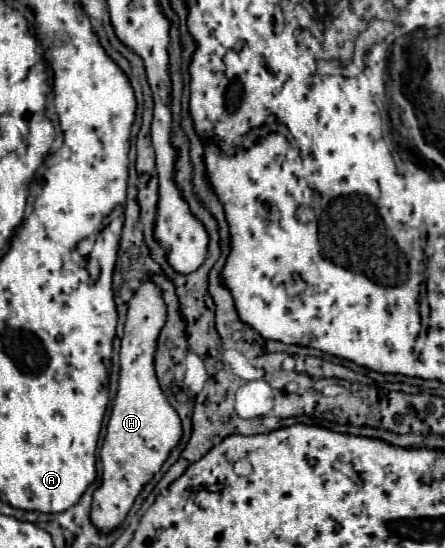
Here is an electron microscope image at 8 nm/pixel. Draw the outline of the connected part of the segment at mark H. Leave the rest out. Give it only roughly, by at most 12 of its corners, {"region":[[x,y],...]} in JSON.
{"region":[[141,281],[91,521],[115,529],[181,439],[153,369],[165,311]]}

